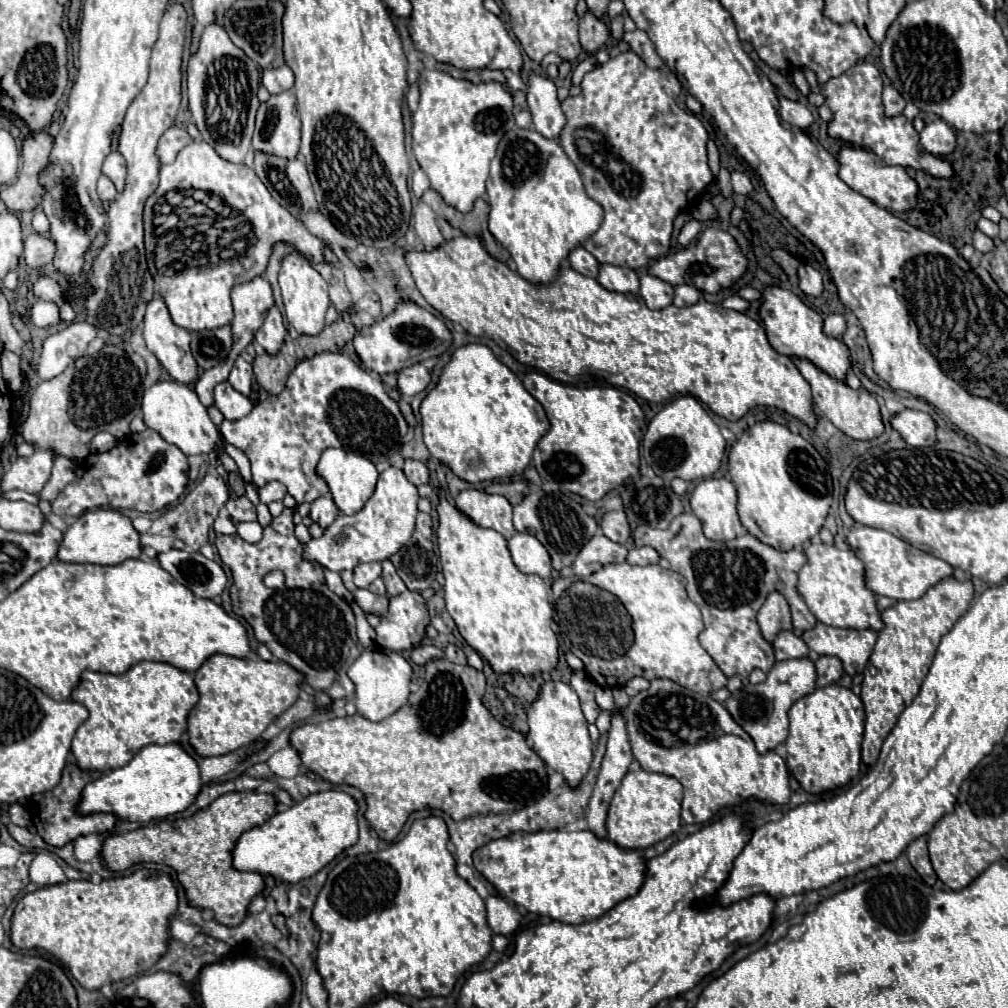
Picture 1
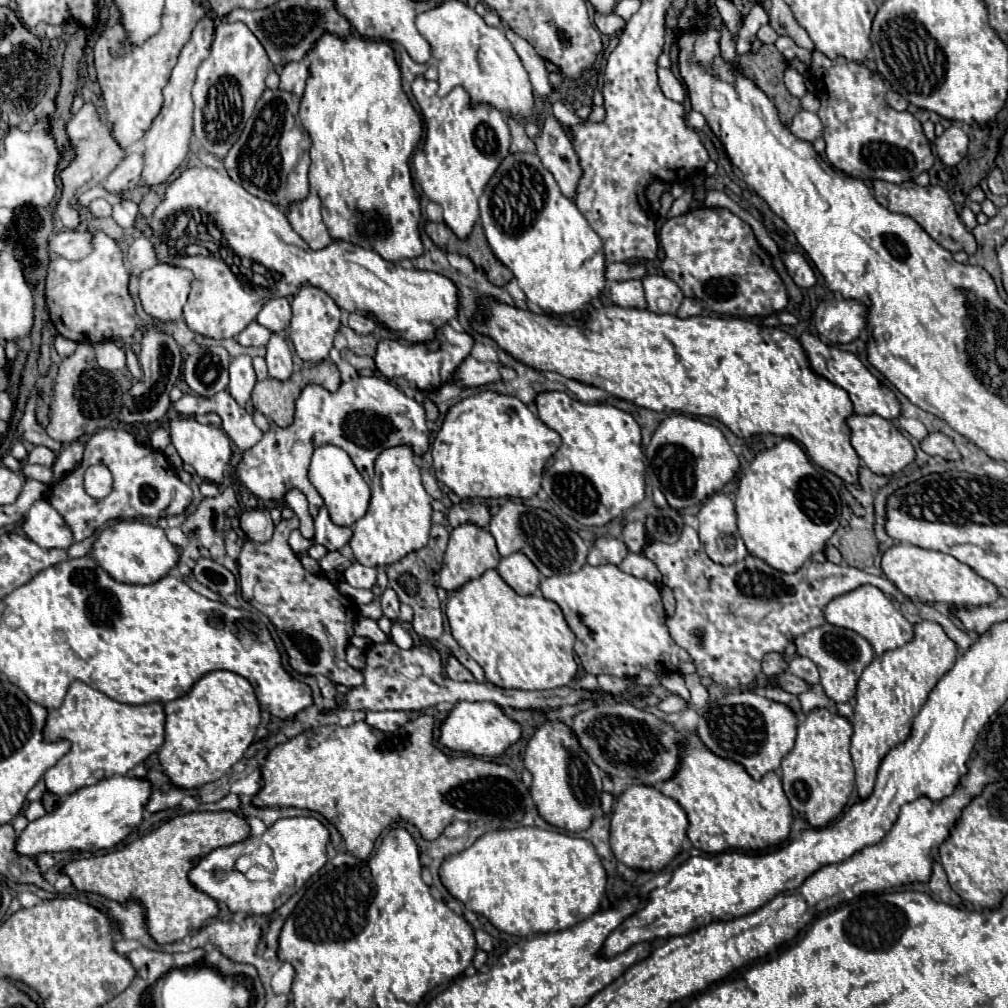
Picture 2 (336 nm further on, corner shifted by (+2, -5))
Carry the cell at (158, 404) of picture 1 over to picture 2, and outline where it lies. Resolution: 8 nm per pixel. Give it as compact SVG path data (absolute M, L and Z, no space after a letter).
M175 415L169 419L169 431L171 431L171 439L173 445L179 453L179 457L185 463L191 463L195 467L195 473L211 483L221 483L225 477L225 467L229 463L231 457L231 441L229 437L213 425L203 425L199 421L195 421L193 417L185 417L185 415Z

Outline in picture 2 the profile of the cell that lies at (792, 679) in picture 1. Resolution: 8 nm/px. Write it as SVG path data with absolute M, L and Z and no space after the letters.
M751 689L733 691L729 695L711 699L705 707L697 709L699 727L697 733L705 747L715 755L741 763L753 779L761 779L767 771L777 771L781 759L793 749L797 715L791 707L771 701Z

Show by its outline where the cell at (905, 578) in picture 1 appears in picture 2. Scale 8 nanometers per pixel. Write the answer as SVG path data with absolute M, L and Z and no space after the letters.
M897 543L891 549L887 549L881 557L881 571L883 575L909 599L919 599L929 605L943 601L947 605L955 607L981 607L989 605L995 599L999 599L999 591L993 583L979 577L971 567L957 561L951 555L921 549L915 545Z

